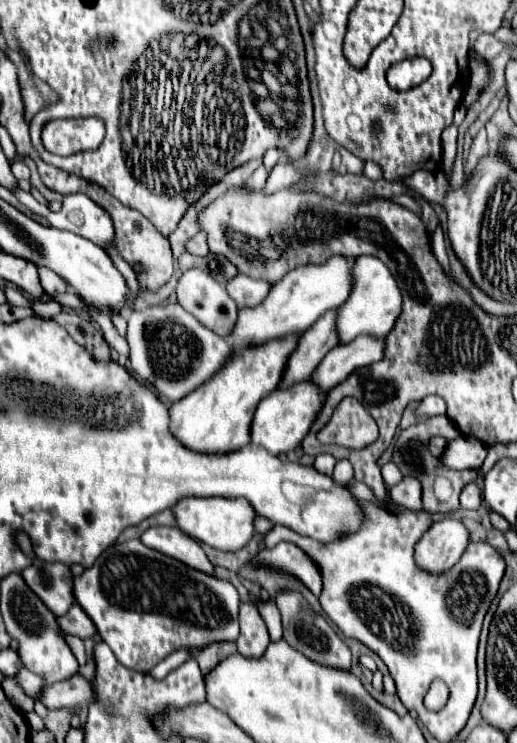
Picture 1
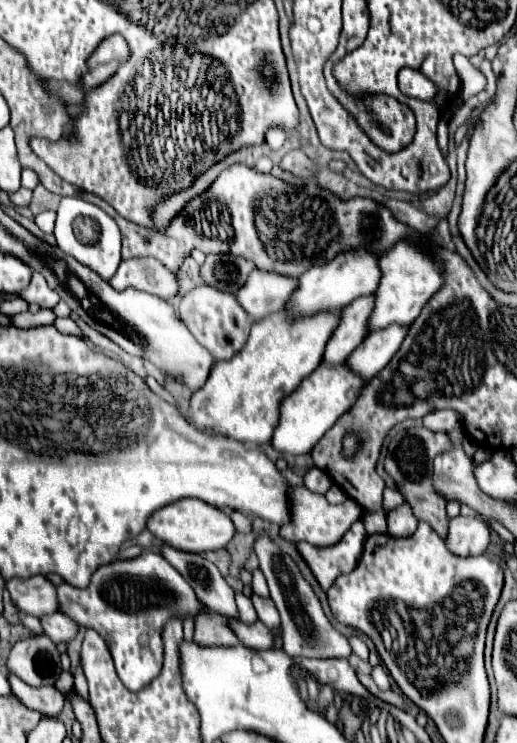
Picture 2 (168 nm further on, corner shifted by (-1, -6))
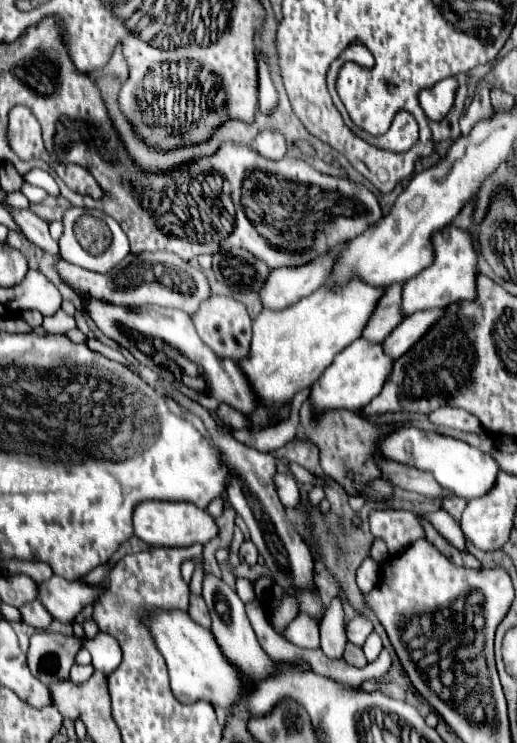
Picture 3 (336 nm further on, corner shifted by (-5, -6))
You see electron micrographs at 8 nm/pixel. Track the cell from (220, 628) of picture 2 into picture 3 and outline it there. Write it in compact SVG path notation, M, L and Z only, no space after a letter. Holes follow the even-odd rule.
M192 596L192 598L190 598L188 614L190 614L190 618L192 618L196 624L200 624L200 626L204 626L204 628L210 630L210 626L212 626L210 612L208 612L208 608L206 608L206 604L204 604L204 600L202 600L200 596Z

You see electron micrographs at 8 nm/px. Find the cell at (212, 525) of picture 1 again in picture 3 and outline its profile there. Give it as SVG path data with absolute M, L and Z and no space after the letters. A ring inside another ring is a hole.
M148 500L138 504L134 510L134 534L152 544L152 546L192 546L192 544L208 544L212 538L218 536L218 526L214 518L198 508L192 502L158 502L158 500Z

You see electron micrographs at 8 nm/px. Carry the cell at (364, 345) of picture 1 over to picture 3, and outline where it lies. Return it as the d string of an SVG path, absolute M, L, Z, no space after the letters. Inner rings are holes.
M442 310L416 312L414 316L406 316L382 342L384 354L388 354L392 360L402 356L402 352L406 352L414 344L414 340L422 338L422 332L426 332L426 328L430 328L430 324L438 320L438 316L442 316Z

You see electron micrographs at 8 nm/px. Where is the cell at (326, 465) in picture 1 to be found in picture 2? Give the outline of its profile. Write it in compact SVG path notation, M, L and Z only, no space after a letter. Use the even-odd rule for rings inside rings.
M312 468L306 476L304 476L304 486L310 490L310 492L316 492L316 494L324 494L334 482L330 480L330 476L326 476L326 472L322 472L320 468Z

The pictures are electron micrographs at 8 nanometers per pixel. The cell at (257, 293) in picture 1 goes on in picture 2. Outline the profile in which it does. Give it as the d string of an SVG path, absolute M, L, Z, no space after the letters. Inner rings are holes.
M254 268L236 298L254 320L260 320L284 308L286 300L294 294L294 288L298 288L298 278L278 276L278 272L260 272Z

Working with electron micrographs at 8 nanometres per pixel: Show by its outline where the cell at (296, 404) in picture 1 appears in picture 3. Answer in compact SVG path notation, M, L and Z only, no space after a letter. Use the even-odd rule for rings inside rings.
M358 338L354 344L344 348L334 362L324 370L320 380L310 390L310 406L314 414L322 414L328 408L344 408L350 412L362 410L378 392L382 390L382 384L386 382L386 376L390 374L392 360L382 352L380 344L370 344L364 338Z

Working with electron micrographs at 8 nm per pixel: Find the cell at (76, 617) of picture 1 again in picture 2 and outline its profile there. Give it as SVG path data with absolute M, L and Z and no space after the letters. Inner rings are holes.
M62 612L42 616L40 622L42 622L42 628L44 628L44 634L50 636L56 644L60 644L60 642L68 644L78 632L78 624L72 622L70 618L66 618Z

